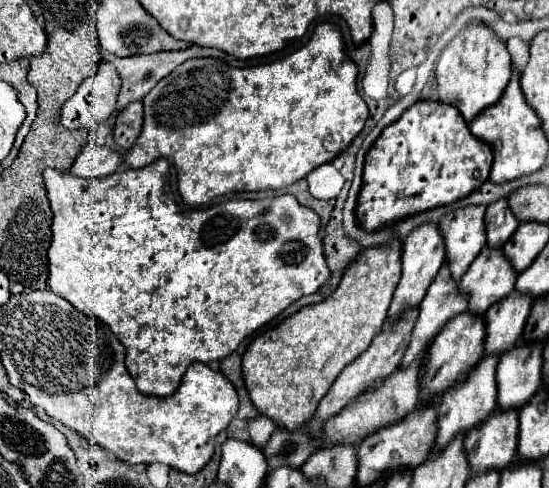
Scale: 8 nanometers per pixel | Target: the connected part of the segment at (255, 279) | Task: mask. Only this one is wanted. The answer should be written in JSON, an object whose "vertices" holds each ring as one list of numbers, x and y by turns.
{"vertices":[[158,158,152,164,138,170,130,168,130,170,114,172,112,176,100,178,100,180,84,180,80,176,72,176,70,172,60,172,52,168,46,168,43,172,45,187,50,198,50,208,54,214,52,226,50,226,52,242,48,246,48,288,64,296,80,312,88,316,96,316,110,326,110,330,120,338,120,342,126,348,126,368,130,376,136,380,138,390,148,396,170,396,180,386,180,380,192,362,208,364,212,360,222,360,224,356,234,352,248,334,268,324,272,318,276,318,282,310,286,310,298,298,314,294,330,278,330,268,326,264,322,242,318,236,320,218,314,210,302,206,294,196,282,194,282,196,262,198,262,200,232,198,232,200,214,204,206,210,184,210,168,196,170,194,168,176,170,176,170,162,166,158]]}

